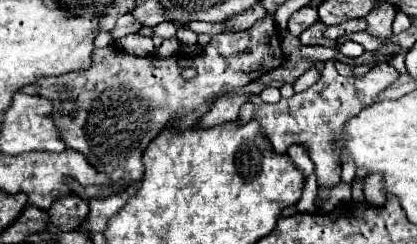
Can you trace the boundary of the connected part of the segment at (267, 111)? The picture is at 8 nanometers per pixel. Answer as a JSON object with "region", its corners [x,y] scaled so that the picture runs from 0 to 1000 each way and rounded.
{"region":[[[789,246],[779,254],[775,311],[765,336],[755,336],[741,369],[703,385],[698,402],[674,402],[664,426],[626,426],[612,434],[592,418],[578,459],[573,492],[597,500],[616,492],[631,533],[640,541],[655,615],[664,631],[683,631],[698,590],[727,590],[741,607],[741,639],[755,672],[755,713],[765,762],[803,762],[818,746],[818,656],[794,623],[794,557],[803,549],[803,574],[813,574],[813,541],[823,541],[823,508],[866,459],[871,434],[885,434],[914,369],[923,369],[938,336],[952,328],[952,287],[933,254],[899,262],[880,303],[871,311],[818,311],[803,287],[803,262]]]}

